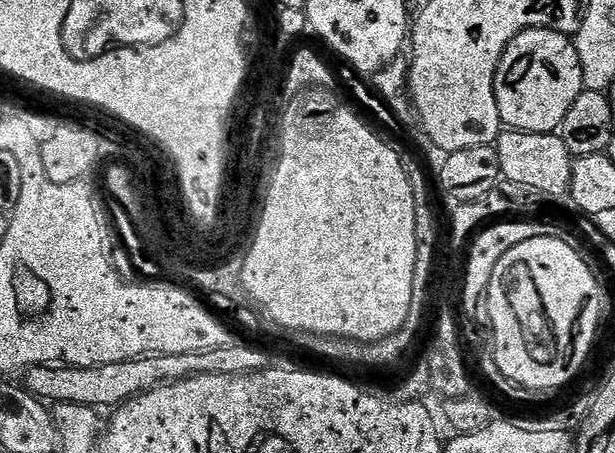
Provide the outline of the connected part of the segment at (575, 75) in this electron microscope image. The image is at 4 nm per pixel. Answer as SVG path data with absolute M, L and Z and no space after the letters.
M526 29L507 44L507 50L503 52L503 58L497 67L495 98L499 120L508 130L554 134L569 112L569 107L573 107L573 99L577 99L577 95L583 90L581 59L577 55L574 40L568 34L552 29Z

